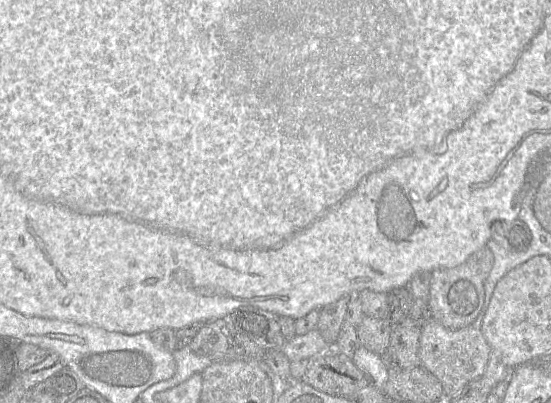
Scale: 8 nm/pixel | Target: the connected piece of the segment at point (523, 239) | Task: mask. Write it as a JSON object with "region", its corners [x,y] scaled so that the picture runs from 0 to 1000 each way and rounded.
{"region":[[[944,543],[895,551],[891,558],[891,588],[927,625],[956,620],[966,596],[960,563]]]}

